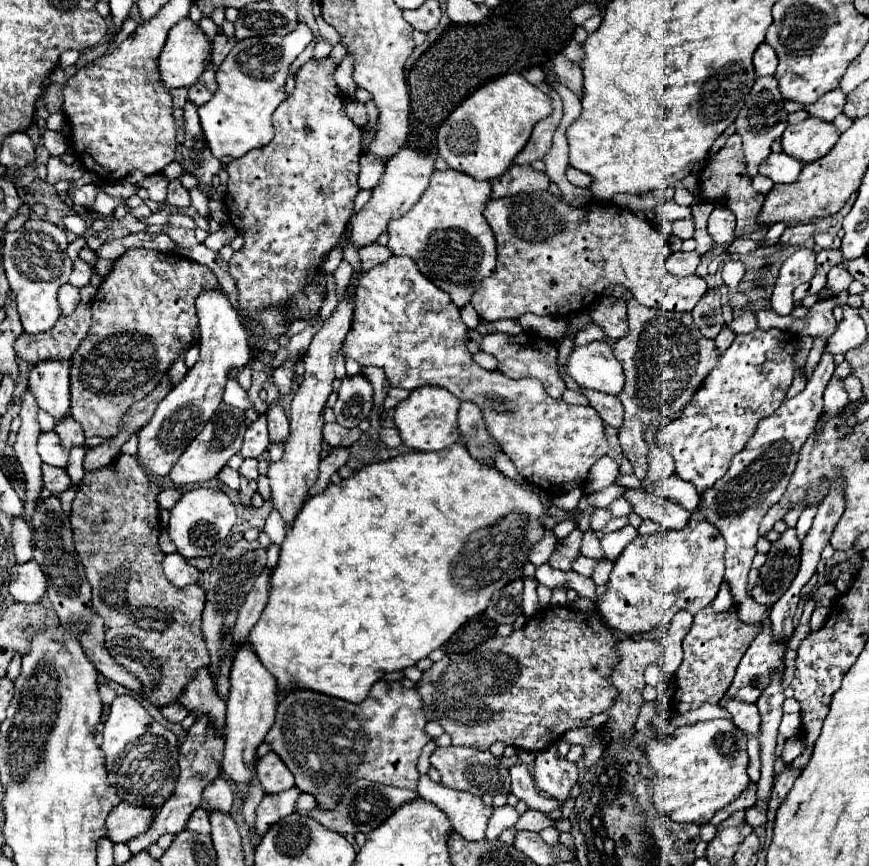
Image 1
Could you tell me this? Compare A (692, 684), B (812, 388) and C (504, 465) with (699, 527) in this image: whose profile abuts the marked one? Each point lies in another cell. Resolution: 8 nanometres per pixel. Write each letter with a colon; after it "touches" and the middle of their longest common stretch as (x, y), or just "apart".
A: touches (701, 609)
B: touches (722, 539)
C: apart

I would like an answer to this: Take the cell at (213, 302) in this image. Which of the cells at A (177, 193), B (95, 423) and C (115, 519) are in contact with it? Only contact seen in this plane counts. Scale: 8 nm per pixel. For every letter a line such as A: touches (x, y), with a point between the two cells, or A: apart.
A: apart
B: touches (196, 298)
C: touches (143, 468)

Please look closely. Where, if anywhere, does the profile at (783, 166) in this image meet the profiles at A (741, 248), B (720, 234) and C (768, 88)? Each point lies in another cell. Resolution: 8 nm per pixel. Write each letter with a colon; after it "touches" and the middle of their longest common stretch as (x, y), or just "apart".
A: apart
B: apart
C: touches (762, 162)

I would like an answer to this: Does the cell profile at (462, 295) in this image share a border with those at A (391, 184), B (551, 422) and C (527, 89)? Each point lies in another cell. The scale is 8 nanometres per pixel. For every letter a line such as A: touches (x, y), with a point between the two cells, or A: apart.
A: touches (414, 204)
B: touches (429, 278)
C: touches (469, 175)

